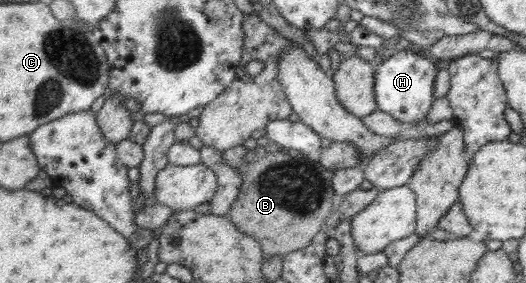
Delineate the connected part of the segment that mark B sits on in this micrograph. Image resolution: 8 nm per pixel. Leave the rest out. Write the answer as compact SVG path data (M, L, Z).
M260 147L248 151L237 170L241 172L241 187L237 199L231 205L228 219L241 230L259 240L263 259L301 249L323 230L324 222L333 213L333 170L325 169L316 156L290 153L273 147Z

